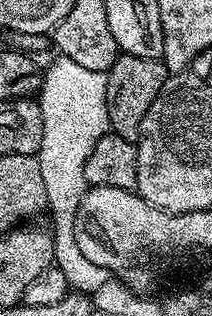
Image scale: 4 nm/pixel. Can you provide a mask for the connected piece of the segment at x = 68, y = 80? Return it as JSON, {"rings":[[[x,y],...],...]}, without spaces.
{"rings":[[[54,57],[54,62],[44,67],[39,91],[39,101],[43,112],[43,140],[35,157],[43,176],[50,183],[60,178],[78,178],[85,173],[85,161],[91,156],[91,148],[103,135],[110,133],[109,117],[107,116],[107,84],[105,74],[91,72],[83,68],[83,64],[75,64],[70,58]]]}

